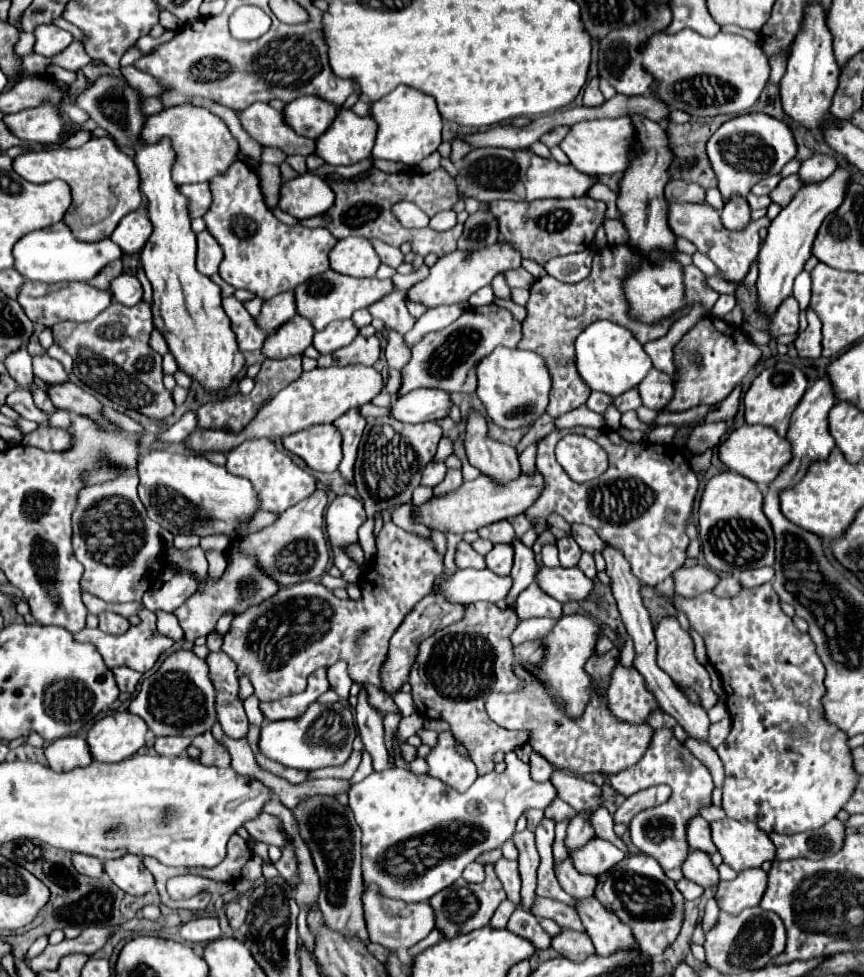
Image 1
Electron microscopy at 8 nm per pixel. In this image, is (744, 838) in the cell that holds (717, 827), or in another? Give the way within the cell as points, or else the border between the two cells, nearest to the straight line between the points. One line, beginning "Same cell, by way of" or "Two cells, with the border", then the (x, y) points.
Same cell, by way of (719, 838)

